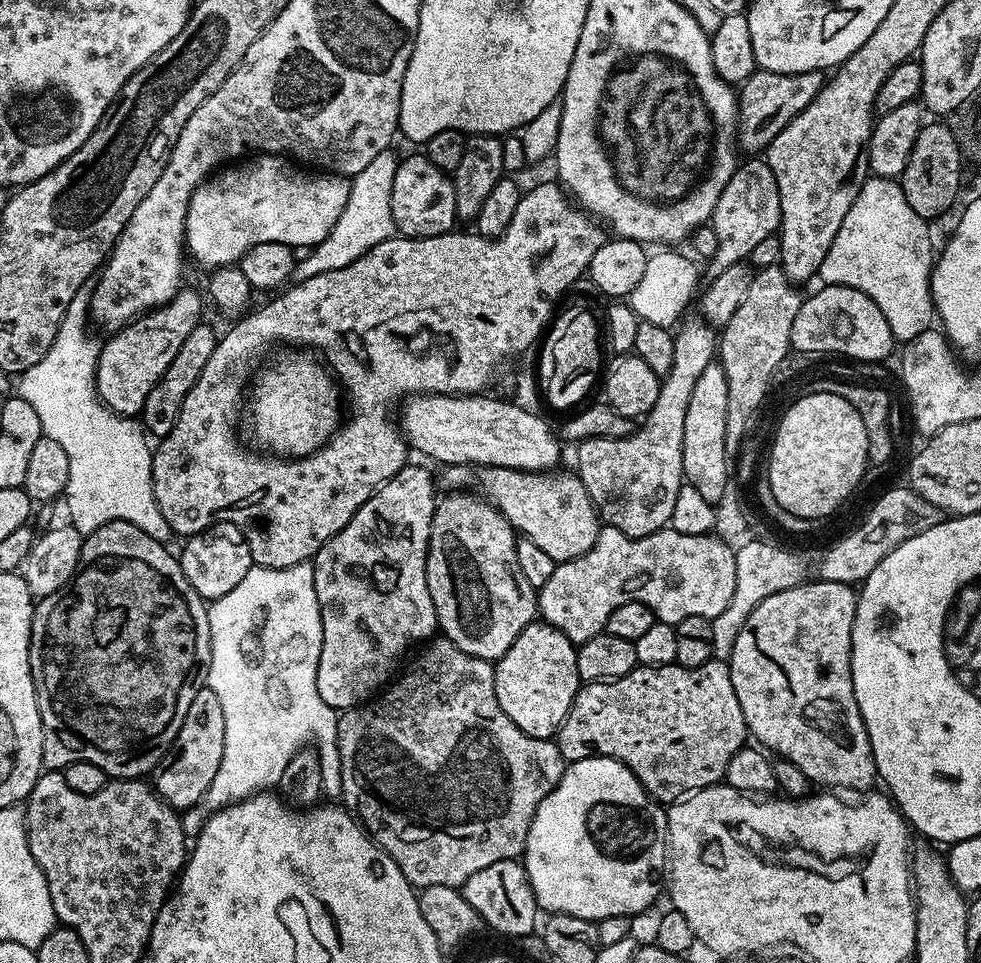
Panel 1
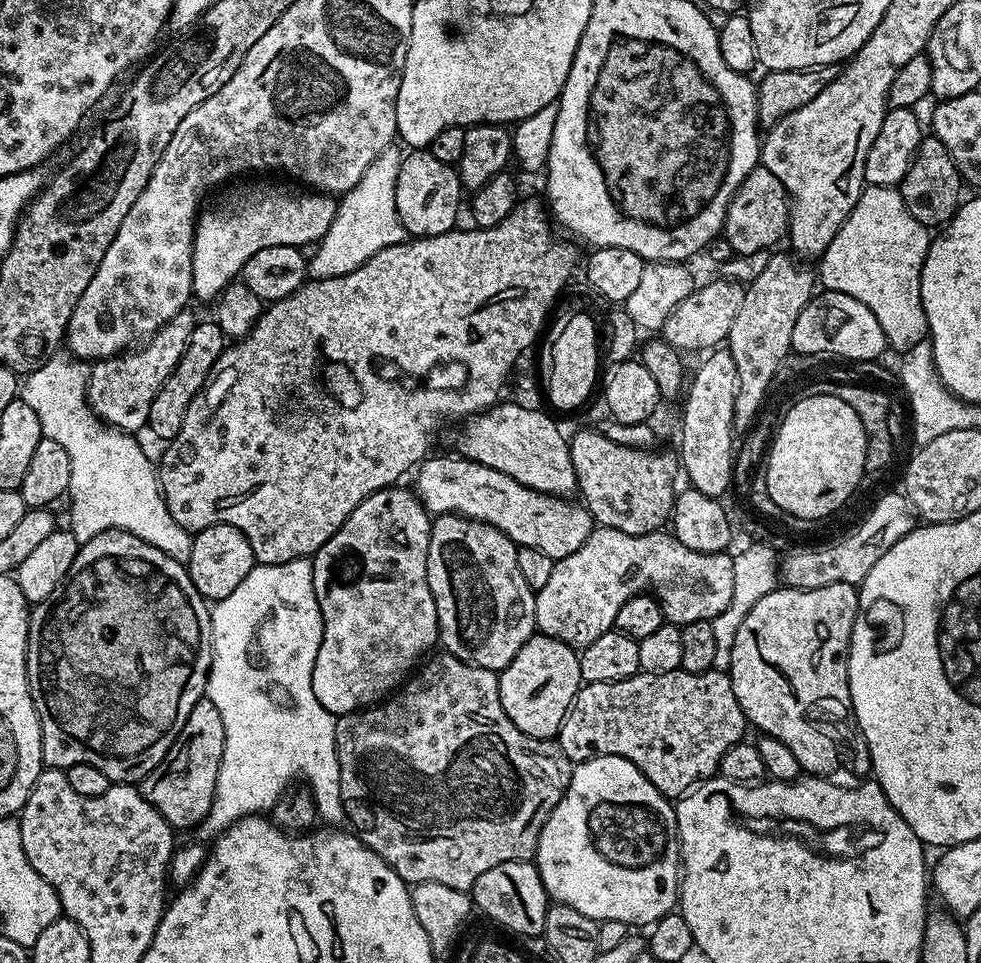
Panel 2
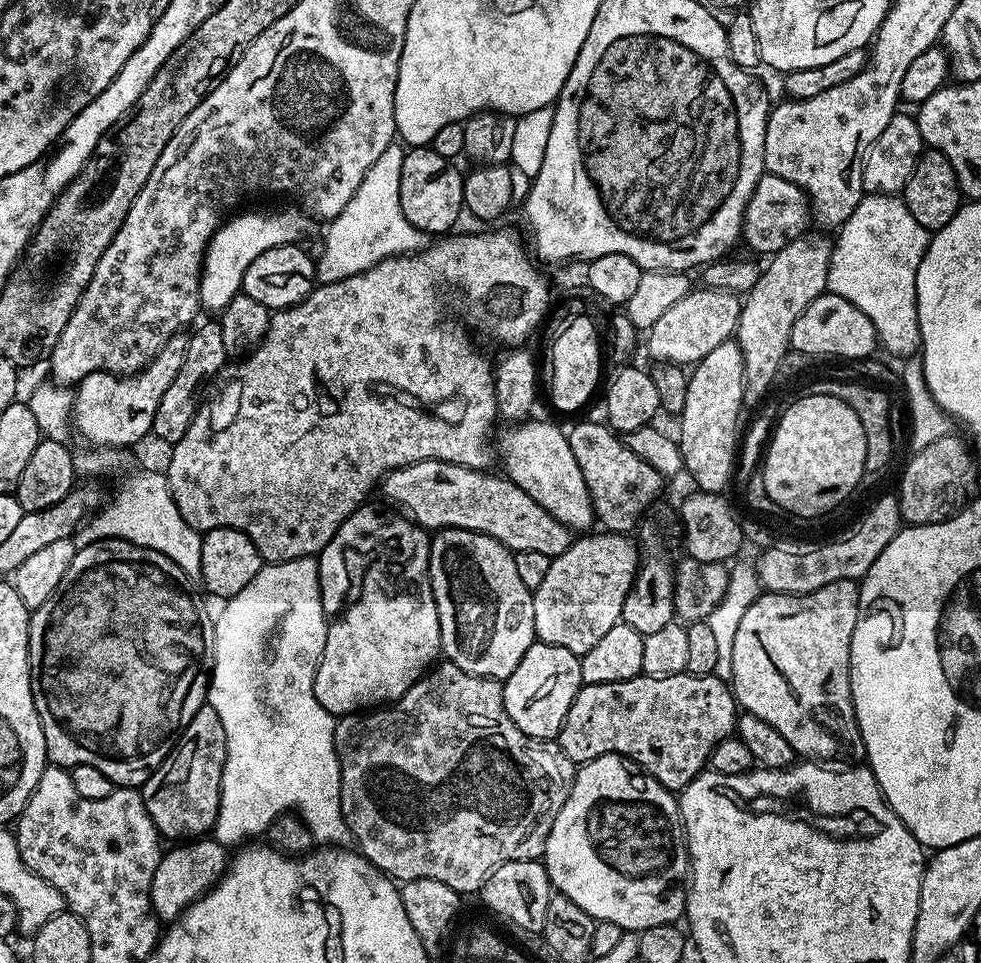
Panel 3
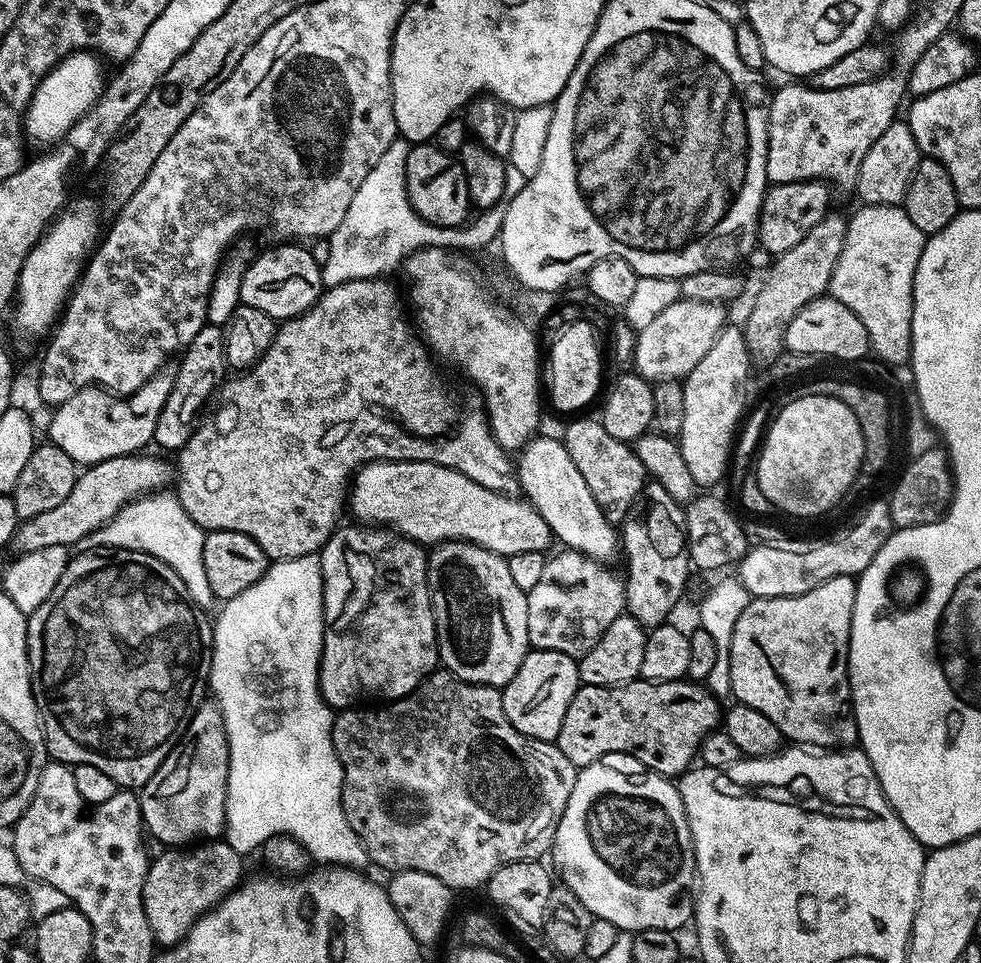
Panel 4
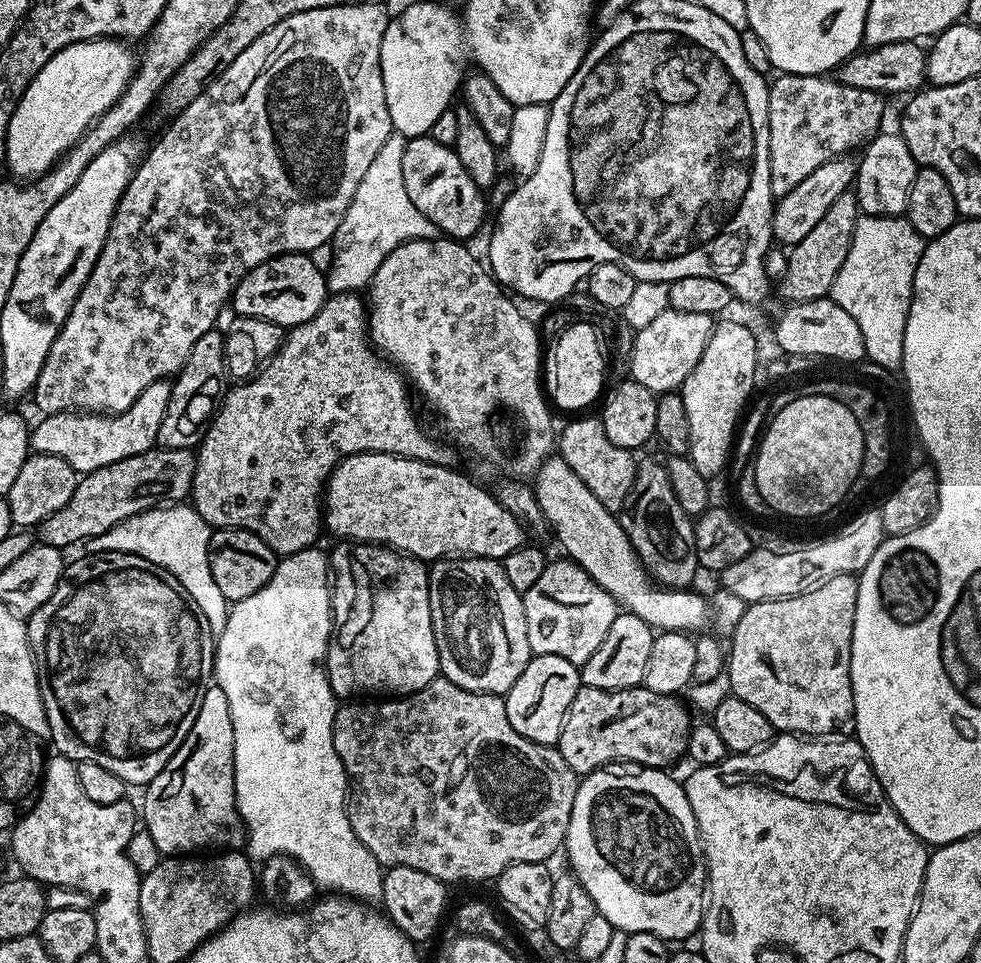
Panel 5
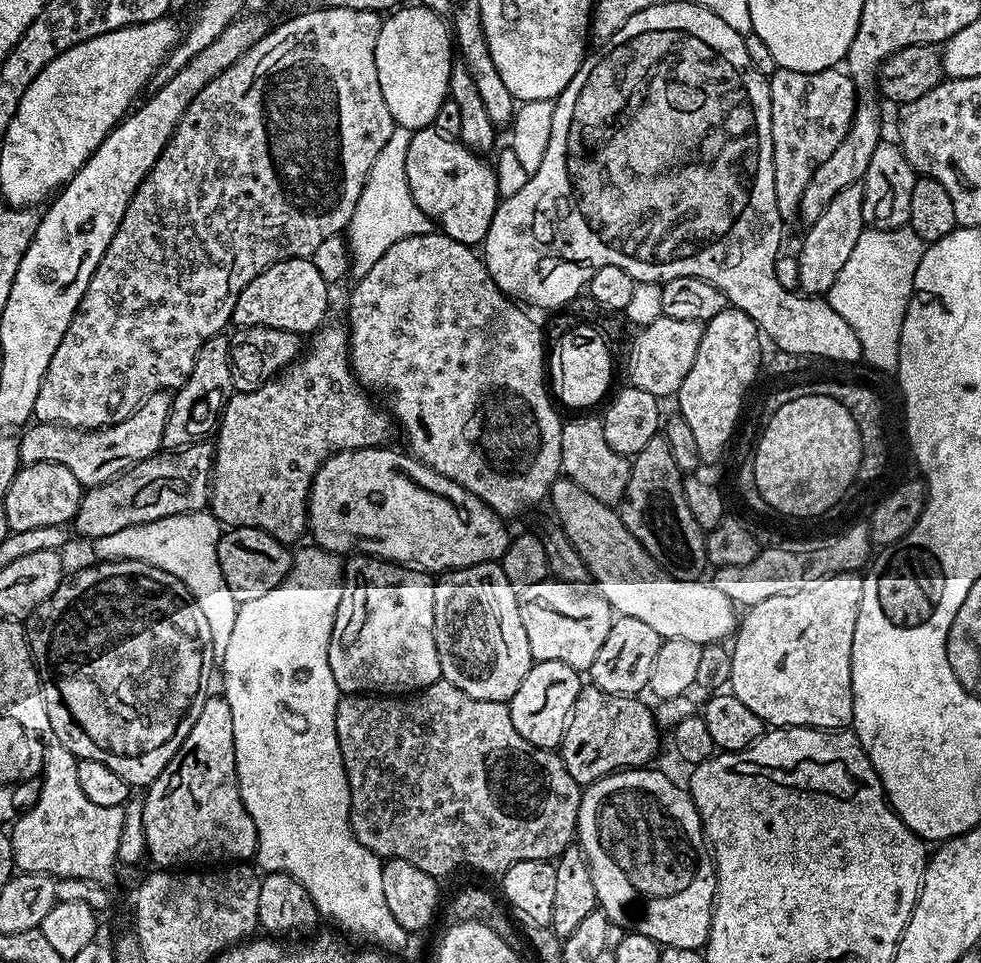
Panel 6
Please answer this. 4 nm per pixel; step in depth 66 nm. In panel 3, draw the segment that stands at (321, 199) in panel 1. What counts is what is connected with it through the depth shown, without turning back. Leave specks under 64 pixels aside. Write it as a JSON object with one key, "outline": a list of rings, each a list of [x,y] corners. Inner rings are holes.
{"outline":[[[296,206],[280,208],[277,212],[243,212],[236,214],[241,216],[233,215],[225,219],[208,242],[204,265],[200,271],[200,307],[205,313],[208,311],[219,314],[226,306],[230,306],[232,300],[241,295],[246,270],[250,262],[258,258],[258,254],[274,246],[300,244],[313,224],[308,213]]]}

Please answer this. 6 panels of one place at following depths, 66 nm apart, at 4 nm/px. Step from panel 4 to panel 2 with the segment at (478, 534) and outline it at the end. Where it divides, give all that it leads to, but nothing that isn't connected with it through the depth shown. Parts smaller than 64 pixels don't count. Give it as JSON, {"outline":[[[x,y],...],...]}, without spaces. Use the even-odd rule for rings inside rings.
{"outline":[[[455,455],[434,456],[419,465],[414,483],[414,491],[429,513],[455,514],[481,520],[502,530],[502,534],[510,537],[519,547],[532,547],[554,561],[574,554],[574,550],[578,550],[578,546],[590,538],[594,521],[583,503],[530,490],[514,482],[514,478],[473,460]]]}

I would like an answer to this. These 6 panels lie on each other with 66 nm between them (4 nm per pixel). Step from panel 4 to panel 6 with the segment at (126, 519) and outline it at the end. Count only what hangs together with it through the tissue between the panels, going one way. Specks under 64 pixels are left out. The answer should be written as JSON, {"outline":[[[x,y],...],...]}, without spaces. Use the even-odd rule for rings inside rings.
{"outline":[[[205,510],[158,518],[158,522],[126,526],[126,530],[118,530],[118,534],[106,534],[106,538],[91,541],[90,548],[97,561],[146,562],[178,578],[182,586],[190,590],[194,602],[198,602],[206,623],[210,625],[212,662],[213,665],[220,666],[224,663],[226,646],[234,631],[234,618],[238,618],[238,602],[234,594],[230,594],[230,586],[226,586],[226,578],[222,578],[222,570],[218,566],[218,542],[221,535],[220,521],[211,511]]]}

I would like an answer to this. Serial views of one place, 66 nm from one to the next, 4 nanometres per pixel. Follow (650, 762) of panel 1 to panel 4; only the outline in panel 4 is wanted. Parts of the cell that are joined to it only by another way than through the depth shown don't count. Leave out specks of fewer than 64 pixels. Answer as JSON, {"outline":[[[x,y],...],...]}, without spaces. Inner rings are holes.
{"outline":[[[637,678],[610,688],[585,684],[577,688],[555,743],[577,766],[625,752],[659,776],[679,778],[693,767],[702,741],[717,731],[722,720],[720,704],[703,683],[688,678],[659,682]]]}

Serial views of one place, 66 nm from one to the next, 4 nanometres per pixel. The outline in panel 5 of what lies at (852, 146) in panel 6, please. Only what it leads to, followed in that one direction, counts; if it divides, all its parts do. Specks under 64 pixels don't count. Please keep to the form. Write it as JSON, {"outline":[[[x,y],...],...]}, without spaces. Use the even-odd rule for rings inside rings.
{"outline":[[[851,155],[835,156],[830,162],[818,166],[814,174],[802,178],[798,186],[787,189],[784,196],[775,201],[772,210],[772,235],[775,243],[780,246],[791,246],[802,242],[814,226],[818,226],[818,221],[834,206],[834,202],[844,192],[849,191],[856,182],[857,161]]]}

